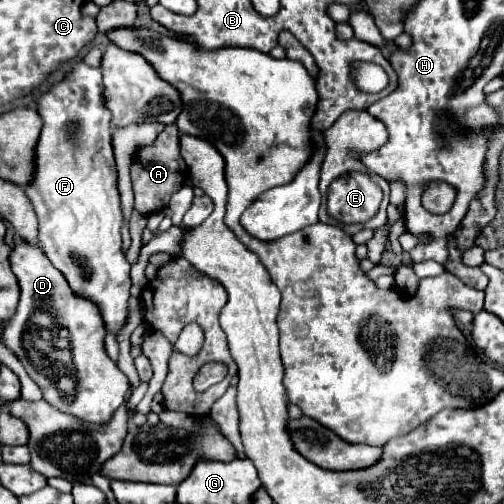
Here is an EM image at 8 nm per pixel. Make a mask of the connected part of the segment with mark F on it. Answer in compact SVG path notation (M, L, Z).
M84 61L76 63L72 73L56 83L54 87L50 87L48 93L44 93L38 99L38 113L44 119L44 127L42 127L42 135L36 147L36 173L34 173L34 181L32 185L26 189L26 195L32 199L34 207L36 207L36 215L38 215L38 223L40 223L40 231L38 231L38 239L42 245L42 251L46 253L46 257L52 261L52 265L66 277L70 289L78 295L84 297L92 303L98 305L102 319L104 319L104 327L108 333L118 335L120 329L124 327L126 319L128 319L128 299L130 299L130 263L126 261L126 255L122 251L122 237L120 237L120 229L122 229L122 207L120 207L120 193L118 193L118 175L116 175L116 163L114 163L114 153L112 153L112 133L110 133L110 111L104 105L104 95L102 95L102 73L100 69L94 69L90 65L86 65Z

